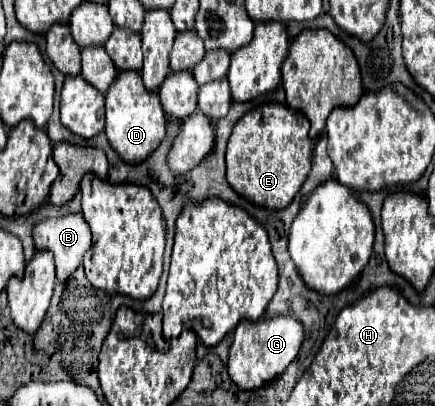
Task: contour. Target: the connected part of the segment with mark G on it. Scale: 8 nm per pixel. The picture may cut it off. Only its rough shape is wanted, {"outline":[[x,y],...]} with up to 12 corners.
{"outline":[[293,316],[241,320],[229,376],[259,388],[295,360],[303,324]]}

